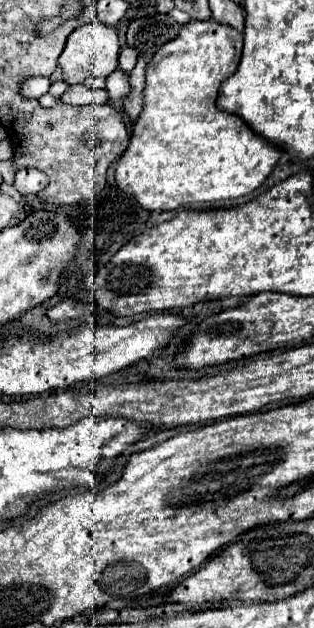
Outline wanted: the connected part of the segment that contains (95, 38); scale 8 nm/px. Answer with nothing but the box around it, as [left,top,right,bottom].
[58,21,120,85]

